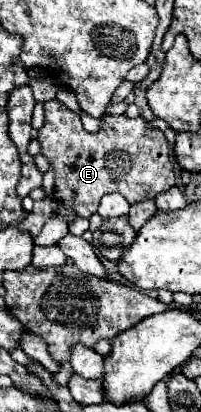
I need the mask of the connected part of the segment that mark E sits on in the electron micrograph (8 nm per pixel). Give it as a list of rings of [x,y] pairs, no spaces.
[[[58,99],[46,101],[44,111],[46,111],[46,121],[44,121],[42,129],[38,131],[38,141],[42,145],[42,153],[48,157],[50,165],[56,173],[56,193],[58,193],[58,197],[62,197],[62,201],[64,199],[70,201],[70,205],[74,205],[74,209],[80,217],[94,215],[100,199],[108,193],[120,193],[132,205],[132,203],[138,203],[142,199],[150,199],[150,197],[154,197],[162,191],[170,189],[172,185],[176,185],[176,173],[174,173],[174,165],[172,165],[172,159],[170,159],[168,141],[166,141],[164,133],[160,129],[152,129],[146,119],[142,119],[142,117],[130,119],[126,115],[108,115],[106,113],[102,117],[100,131],[98,133],[88,133],[82,127],[80,115],[70,111]]]

